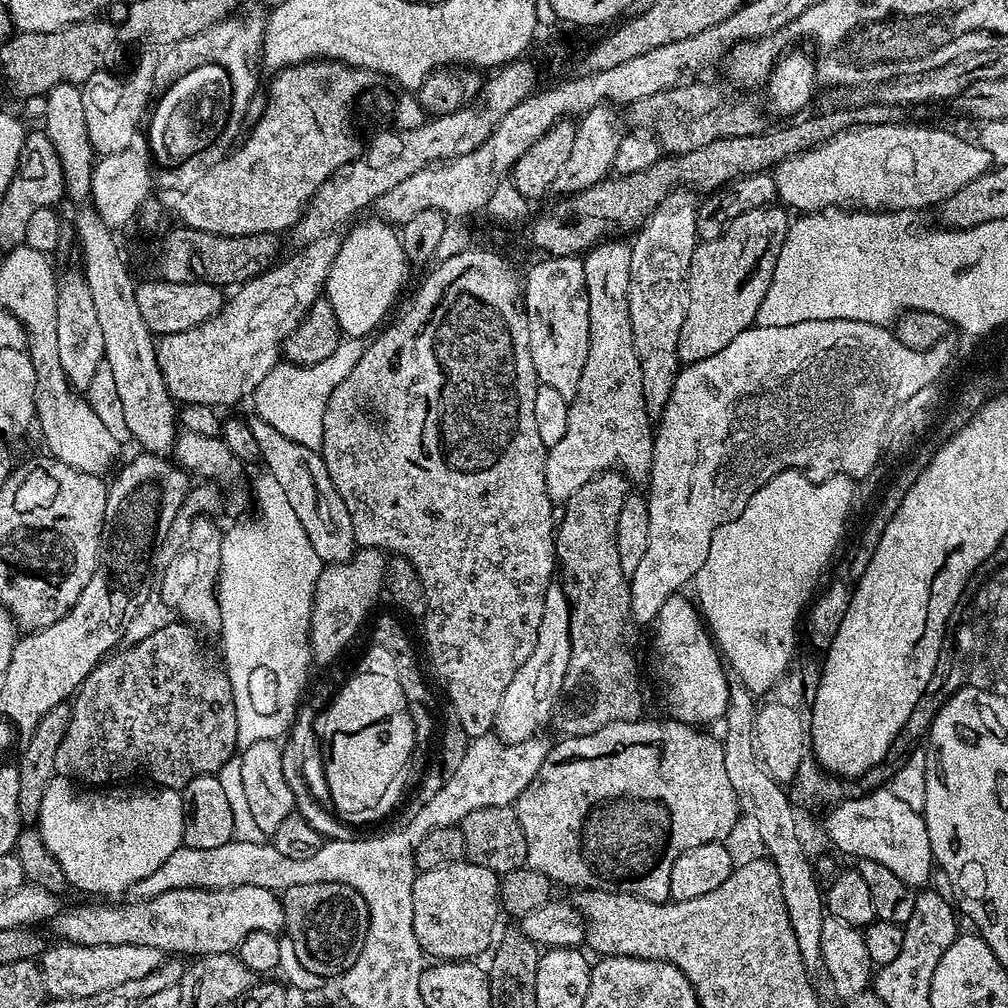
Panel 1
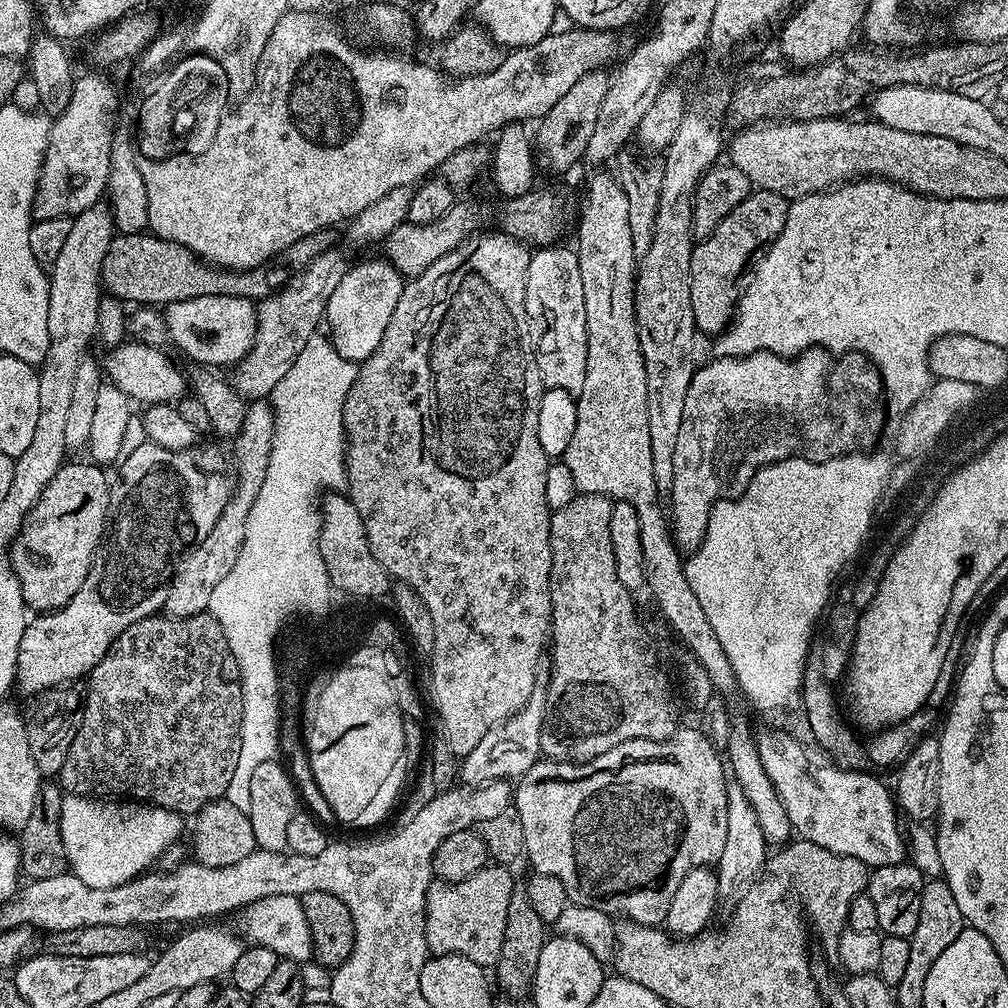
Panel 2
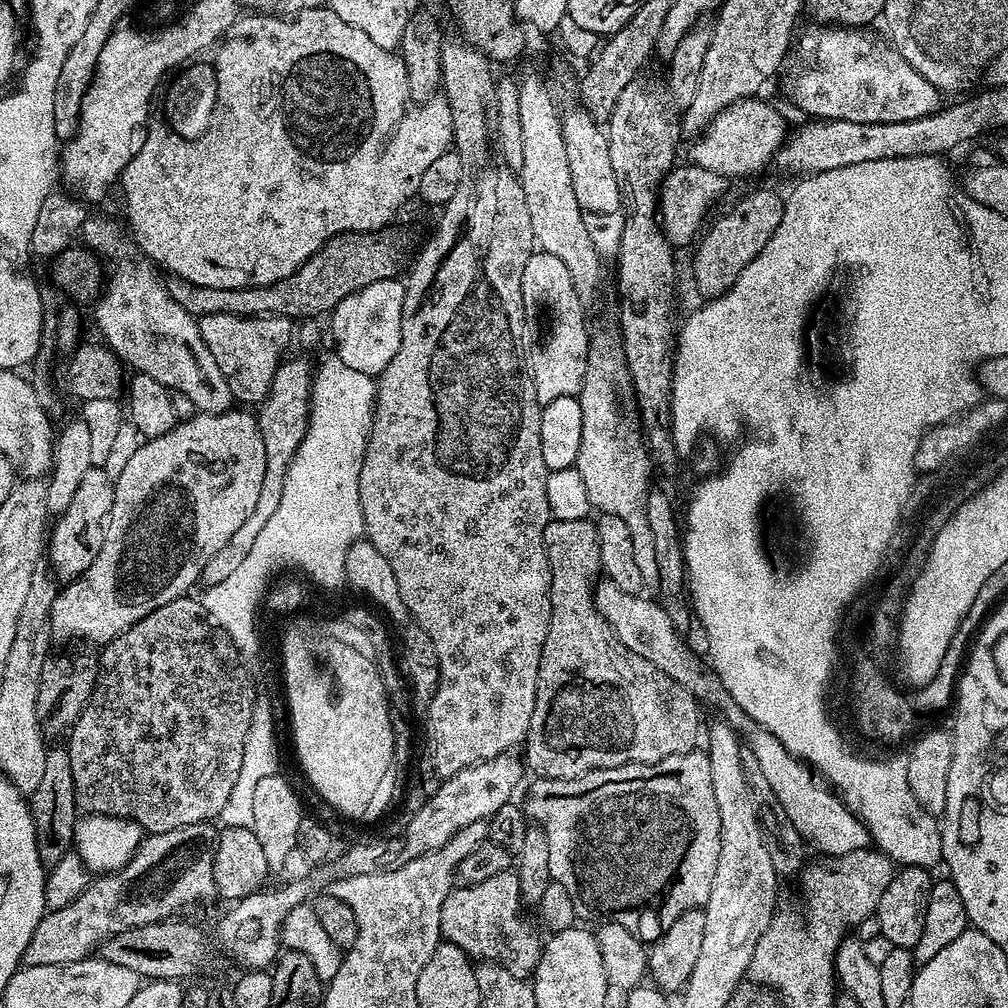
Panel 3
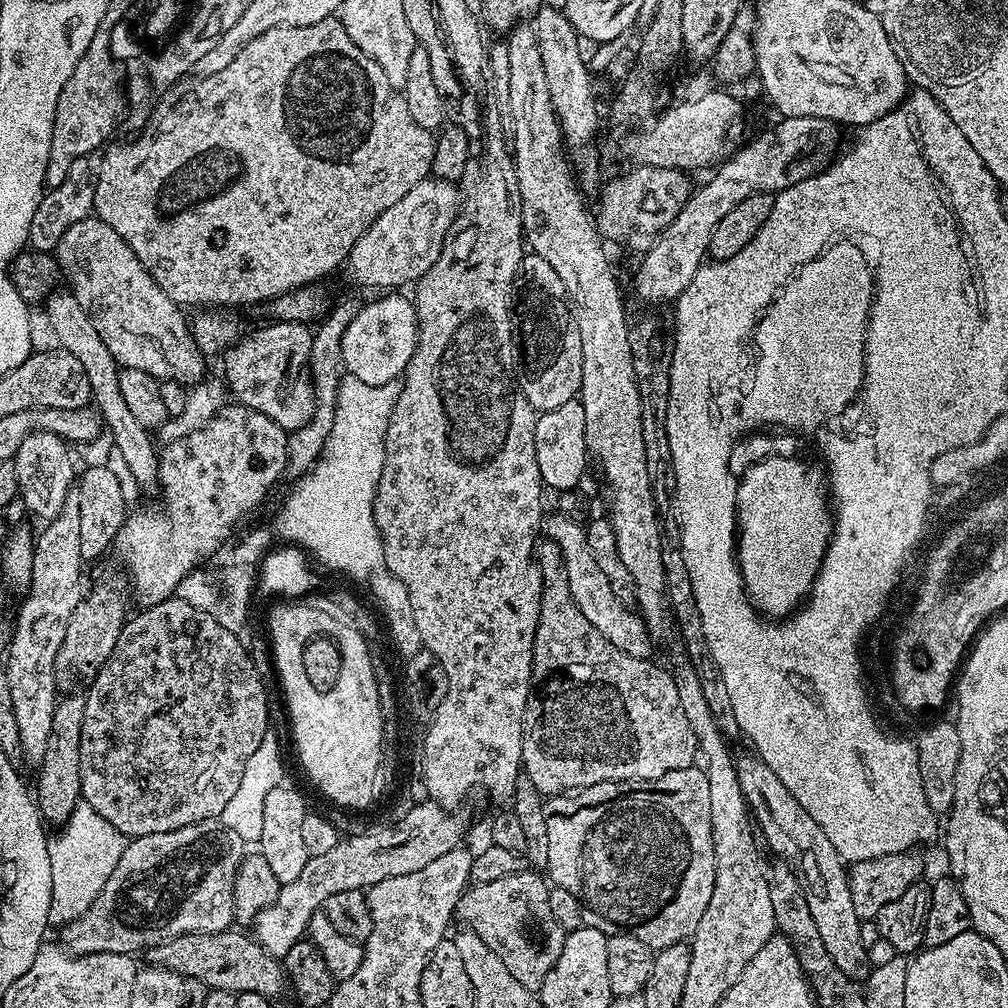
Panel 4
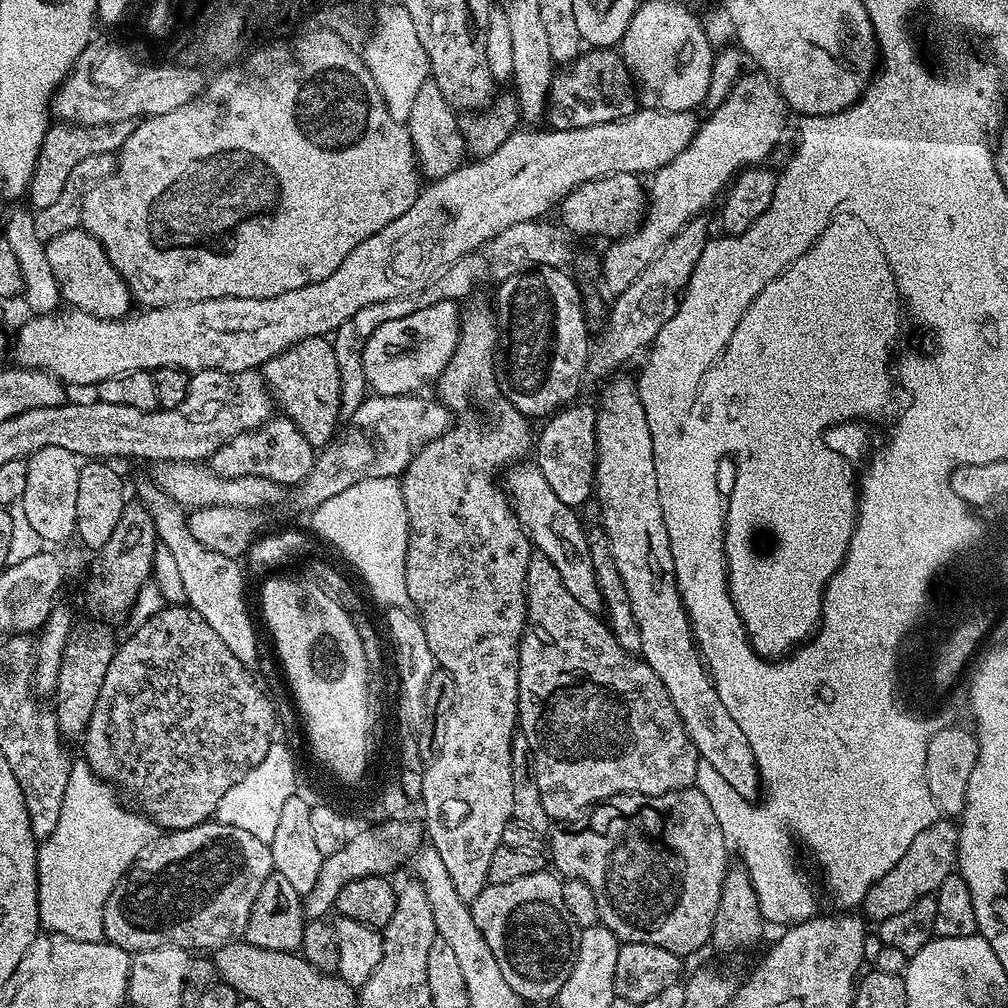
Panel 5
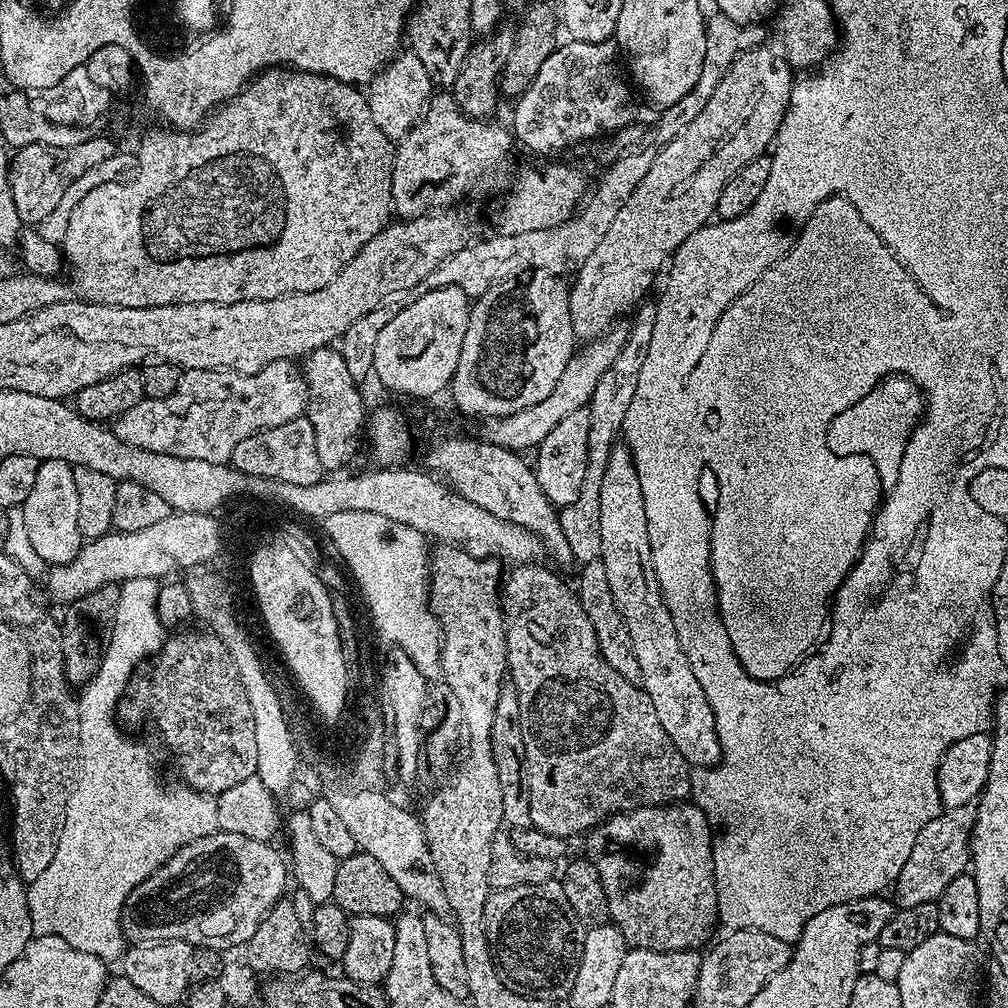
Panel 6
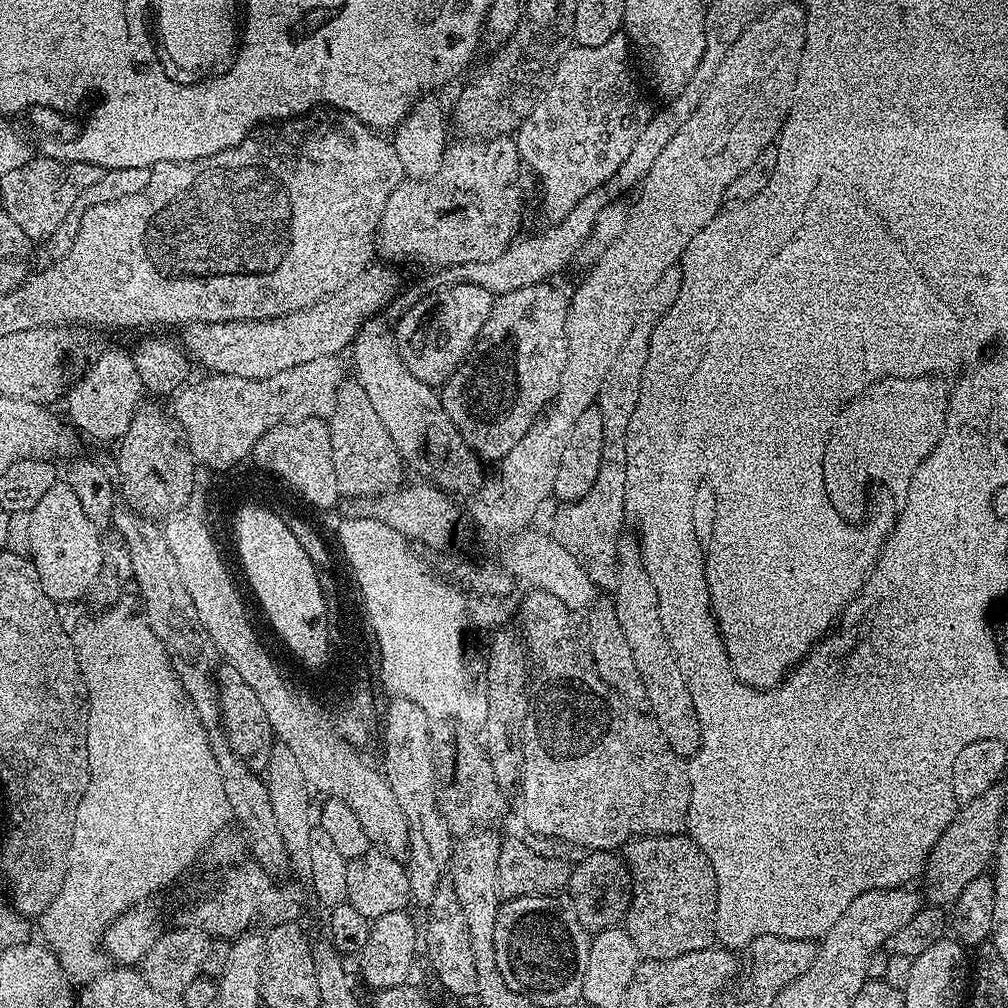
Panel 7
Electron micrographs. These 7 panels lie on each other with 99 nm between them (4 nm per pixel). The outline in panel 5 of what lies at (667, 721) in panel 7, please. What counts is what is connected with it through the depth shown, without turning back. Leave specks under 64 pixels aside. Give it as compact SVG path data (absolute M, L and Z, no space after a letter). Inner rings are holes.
M612 380L600 392L600 404L596 408L596 479L594 481L594 500L595 503L600 503L600 520L602 531L608 538L610 546L610 554L614 558L614 566L618 566L618 574L622 576L622 586L626 586L626 594L630 594L630 610L634 610L634 622L638 622L638 634L640 635L640 650L639 655L650 666L650 670L654 670L654 674L658 674L658 678L662 678L662 686L666 688L666 694L670 698L670 702L674 706L674 710L678 714L678 718L682 722L682 726L688 735L688 741L696 748L696 753L700 755L701 761L705 765L708 764L715 775L721 776L726 782L730 782L730 786L734 790L738 790L738 794L744 800L755 801L761 795L762 785L760 783L760 771L754 762L754 752L750 750L750 742L748 736L742 734L741 728L738 727L738 722L734 722L734 718L730 718L730 710L726 710L726 706L722 706L722 698L718 698L718 690L712 684L712 677L708 675L707 668L704 667L704 662L700 658L699 651L696 646L696 641L692 638L692 624L688 620L686 610L680 601L680 591L676 588L676 575L674 574L674 562L670 554L670 546L668 545L668 535L662 518L662 510L658 502L658 486L656 485L656 471L654 470L654 458L652 439L650 438L650 430L646 426L646 412L642 410L642 402L640 395L636 392L635 383L628 380Z

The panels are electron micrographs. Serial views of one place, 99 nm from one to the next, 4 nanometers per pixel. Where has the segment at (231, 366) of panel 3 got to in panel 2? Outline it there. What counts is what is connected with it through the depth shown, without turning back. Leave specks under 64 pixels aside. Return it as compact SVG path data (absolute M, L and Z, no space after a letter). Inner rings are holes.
M210 294L206 298L186 298L186 302L167 305L162 315L167 339L172 339L200 366L222 370L220 368L227 369L239 364L251 350L256 337L256 309L257 305L253 301L241 296Z

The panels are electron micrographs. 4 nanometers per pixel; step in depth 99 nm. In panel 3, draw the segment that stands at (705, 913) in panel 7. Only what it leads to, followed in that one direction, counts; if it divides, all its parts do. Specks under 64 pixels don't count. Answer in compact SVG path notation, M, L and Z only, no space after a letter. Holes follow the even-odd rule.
M693 750L674 754L670 758L662 758L656 764L623 764L613 768L595 768L592 772L576 776L572 780L536 778L531 782L533 784L528 788L526 812L534 821L535 827L544 831L546 842L550 842L550 874L555 883L566 886L566 894L570 894L570 902L574 902L577 921L617 923L618 926L626 926L626 930L630 930L630 934L634 934L639 940L651 942L662 938L662 934L670 930L670 926L674 926L674 922L686 910L701 907L710 898L714 870L718 870L720 823L718 806L714 802L713 783L710 782L710 758L707 751Z

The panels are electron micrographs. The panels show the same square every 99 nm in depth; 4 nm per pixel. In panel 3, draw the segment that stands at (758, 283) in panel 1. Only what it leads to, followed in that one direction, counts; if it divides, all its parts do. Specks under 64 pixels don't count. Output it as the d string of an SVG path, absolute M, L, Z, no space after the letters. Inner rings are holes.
M760 188L742 197L725 216L718 217L716 221L713 219L707 225L702 239L695 245L696 257L692 260L692 276L696 279L696 288L701 292L701 297L720 296L732 286L738 274L761 252L766 242L770 242L774 230L778 230L784 201L783 195Z

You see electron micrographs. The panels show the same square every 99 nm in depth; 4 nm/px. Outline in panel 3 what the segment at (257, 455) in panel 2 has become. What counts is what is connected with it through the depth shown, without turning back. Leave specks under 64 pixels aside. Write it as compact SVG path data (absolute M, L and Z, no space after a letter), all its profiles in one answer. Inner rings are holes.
M291 358L281 361L274 374L274 382L271 390L263 403L259 405L256 417L259 422L259 432L266 447L266 475L262 480L261 493L258 494L257 505L254 511L242 522L237 533L210 558L210 562L203 568L201 581L206 584L217 585L231 572L236 571L243 559L250 554L258 533L266 526L267 520L275 513L275 508L282 498L282 486L285 485L286 470L289 462L293 460L293 454L297 452L305 430L308 428L308 412L311 404L312 373L314 371L313 361L306 358Z

